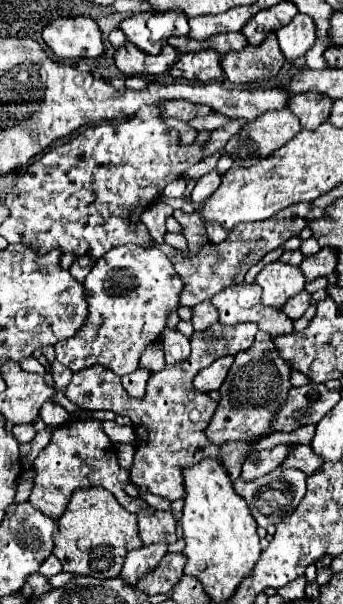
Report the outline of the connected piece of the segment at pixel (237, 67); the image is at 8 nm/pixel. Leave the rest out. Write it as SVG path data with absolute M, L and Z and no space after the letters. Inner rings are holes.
M270 33L258 47L248 45L242 51L222 55L222 69L232 83L272 79L278 75L282 65L284 57L274 33Z

